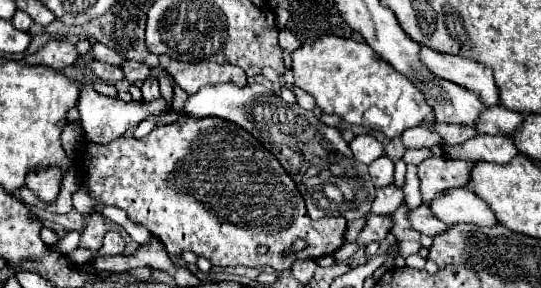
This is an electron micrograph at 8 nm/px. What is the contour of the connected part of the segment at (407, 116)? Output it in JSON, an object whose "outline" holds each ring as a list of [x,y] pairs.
{"outline":[[[326,35],[292,53],[292,71],[294,85],[310,93],[322,113],[382,131],[386,137],[398,137],[404,129],[422,125],[432,113],[424,95],[390,63],[376,57],[368,43]]]}

